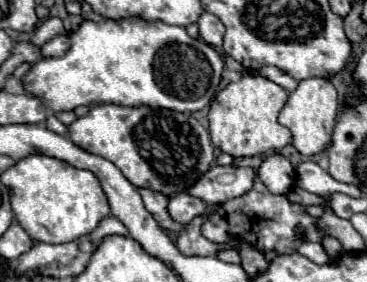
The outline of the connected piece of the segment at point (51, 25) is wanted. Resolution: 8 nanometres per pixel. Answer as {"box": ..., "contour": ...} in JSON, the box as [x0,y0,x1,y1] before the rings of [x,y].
{"box":[32,16,64,44],"contour":[[[50,16],[50,18],[46,18],[42,24],[40,24],[40,36],[34,36],[32,38],[32,42],[36,42],[36,44],[44,44],[48,38],[52,38],[54,34],[58,34],[58,32],[64,32],[64,24],[62,24],[62,20],[58,18],[58,16]]]}

